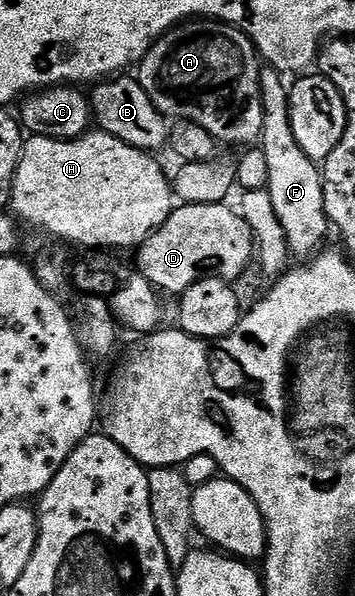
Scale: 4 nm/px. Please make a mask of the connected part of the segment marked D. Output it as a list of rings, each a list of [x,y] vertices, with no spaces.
[[[221,202],[176,205],[169,220],[165,220],[165,224],[161,224],[161,228],[154,230],[137,248],[138,273],[143,274],[156,291],[174,296],[183,295],[190,286],[210,274],[224,280],[241,277],[256,257],[257,243],[240,211],[229,207]]]

